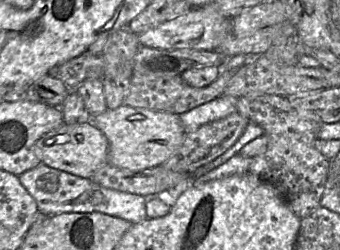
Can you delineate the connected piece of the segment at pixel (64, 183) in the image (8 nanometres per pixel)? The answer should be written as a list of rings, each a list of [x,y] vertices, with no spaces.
[[[43,163],[21,173],[18,177],[21,184],[35,199],[39,213],[44,216],[59,213],[100,212],[122,218],[133,224],[148,218],[146,212],[148,201],[144,196],[106,188],[90,178],[76,176]]]

